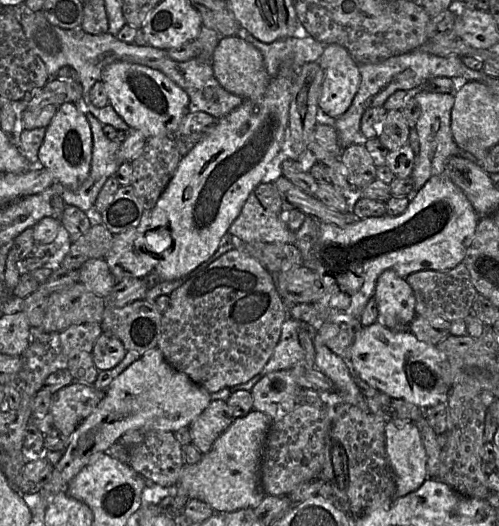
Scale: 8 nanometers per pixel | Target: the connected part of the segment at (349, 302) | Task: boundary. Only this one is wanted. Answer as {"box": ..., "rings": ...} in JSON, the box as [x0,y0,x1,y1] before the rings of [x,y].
{"box":[303,174,479,323],"rings":[[[440,174],[431,177],[426,184],[417,192],[415,197],[410,200],[407,209],[396,217],[389,217],[387,215],[382,217],[371,217],[361,220],[355,220],[345,227],[338,227],[332,224],[319,223],[319,230],[314,241],[313,247],[310,250],[310,260],[305,261],[303,266],[313,270],[319,277],[321,282],[321,298],[316,302],[312,303],[316,306],[319,312],[319,318],[324,323],[346,323],[354,322],[359,319],[367,302],[374,296],[376,282],[378,277],[386,270],[395,271],[400,277],[406,278],[408,275],[424,271],[446,271],[455,268],[465,259],[466,252],[474,238],[475,230],[479,221],[479,216],[474,210],[471,202],[468,200],[465,193],[456,186],[451,179],[445,175]]]}

